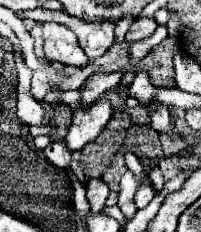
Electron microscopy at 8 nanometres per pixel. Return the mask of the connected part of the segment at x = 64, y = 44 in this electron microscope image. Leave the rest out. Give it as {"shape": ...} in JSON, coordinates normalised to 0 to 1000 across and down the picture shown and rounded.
{"shape":[[[219,99],[219,237],[358,289],[438,280],[438,237],[408,220],[388,159],[289,99]]]}

